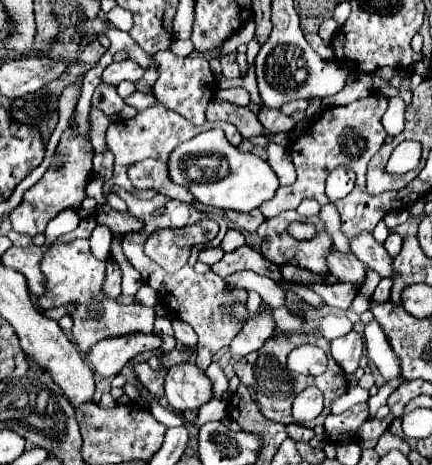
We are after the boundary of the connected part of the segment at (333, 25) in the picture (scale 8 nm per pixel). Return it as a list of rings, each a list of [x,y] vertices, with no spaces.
[[[326,19],[326,21],[322,21],[318,35],[324,39],[324,43],[330,43],[332,37],[336,35],[336,31],[338,31],[338,23],[334,19]]]

